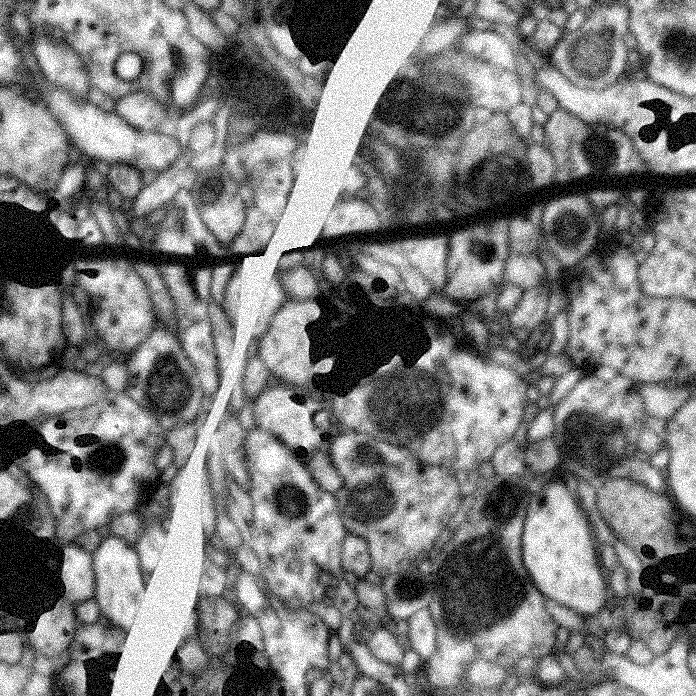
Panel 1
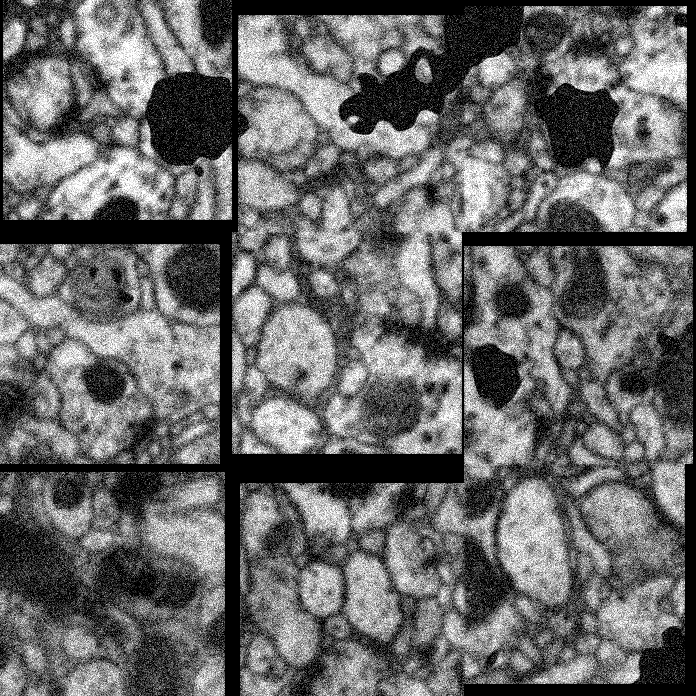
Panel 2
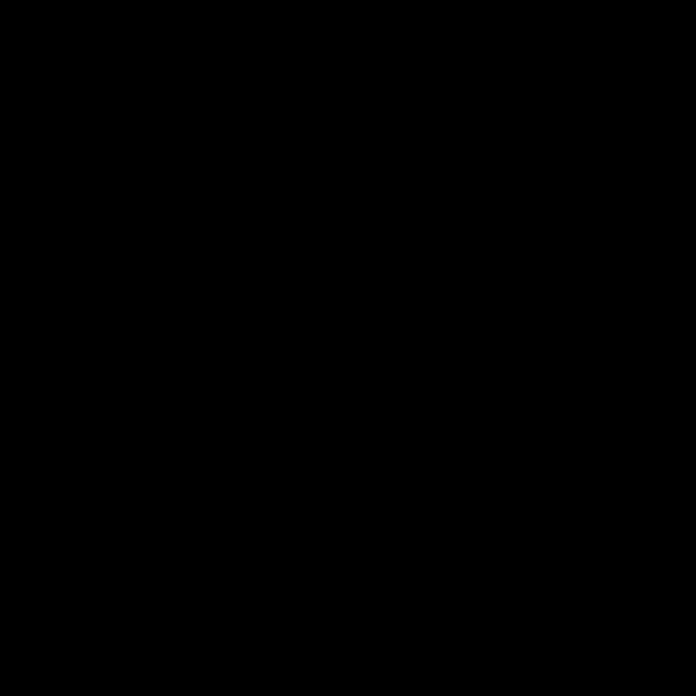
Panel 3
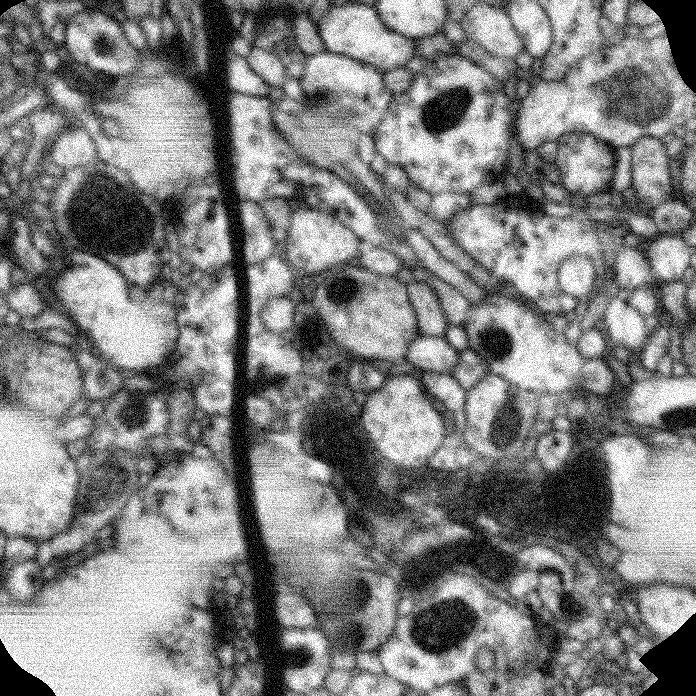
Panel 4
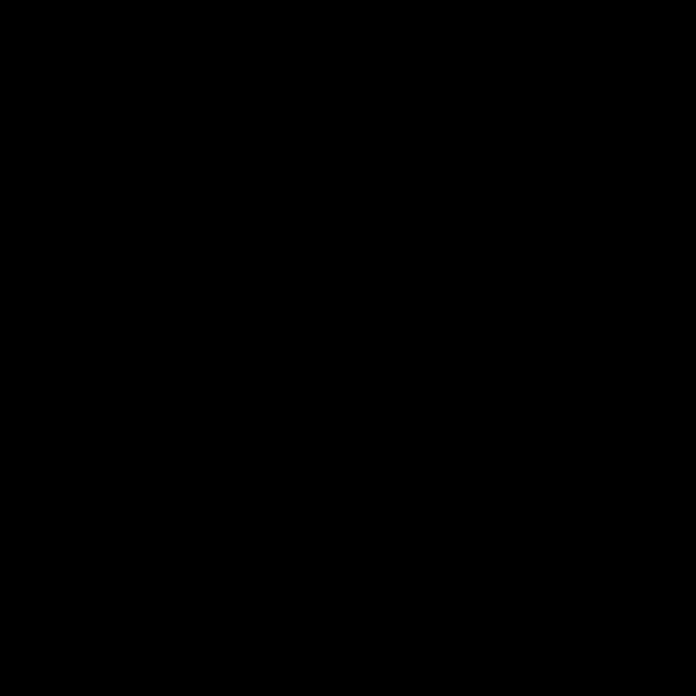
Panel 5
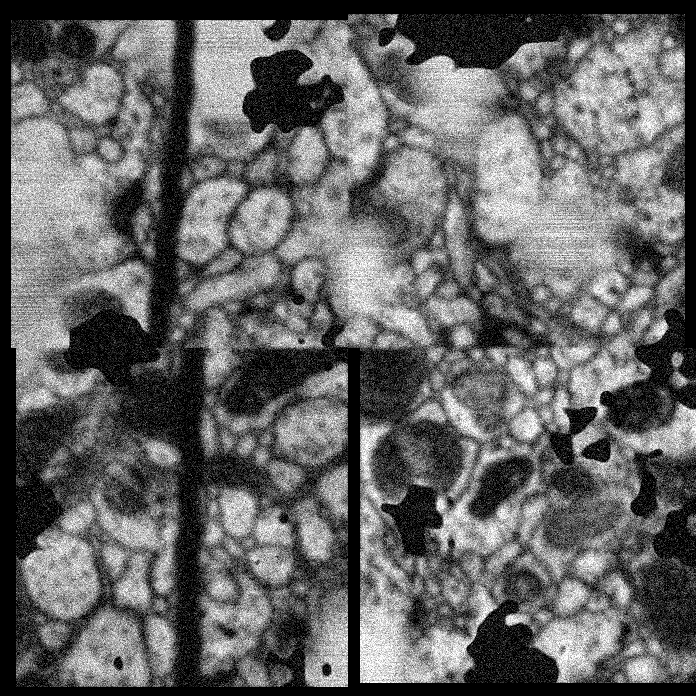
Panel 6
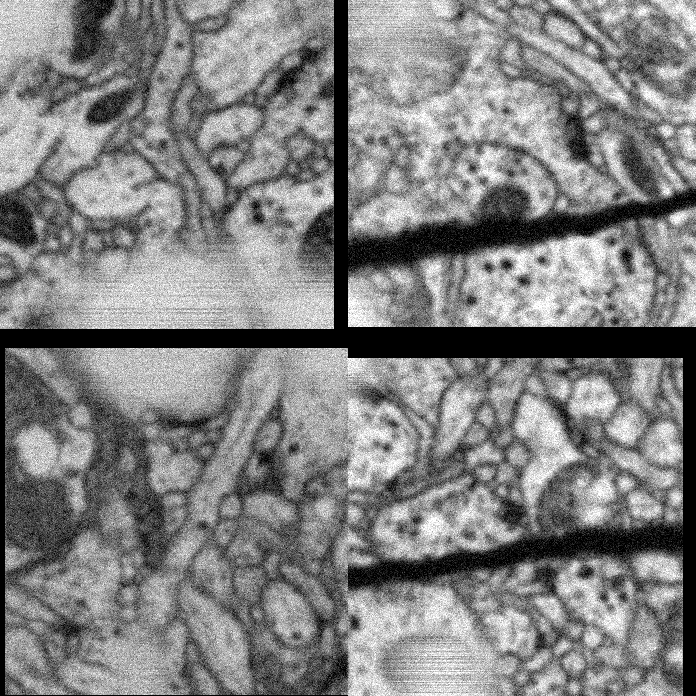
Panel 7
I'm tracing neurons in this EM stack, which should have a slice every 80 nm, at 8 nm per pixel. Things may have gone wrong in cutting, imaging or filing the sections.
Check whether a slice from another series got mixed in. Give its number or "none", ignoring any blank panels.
7

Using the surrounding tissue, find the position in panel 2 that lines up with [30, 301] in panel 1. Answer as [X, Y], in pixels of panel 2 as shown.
[41, 72]

